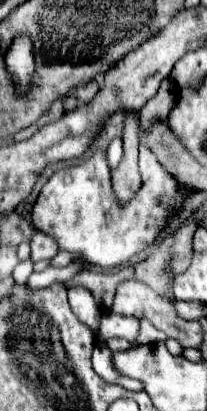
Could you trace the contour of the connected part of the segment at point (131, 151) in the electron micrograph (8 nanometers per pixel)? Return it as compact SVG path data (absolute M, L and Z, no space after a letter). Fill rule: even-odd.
M126 115L124 119L124 155L119 166L111 172L112 189L123 203L128 203L142 185L138 169L138 125L134 115Z

